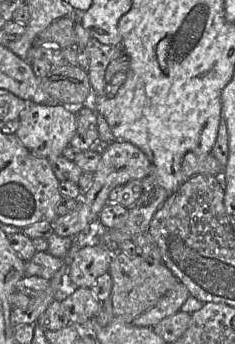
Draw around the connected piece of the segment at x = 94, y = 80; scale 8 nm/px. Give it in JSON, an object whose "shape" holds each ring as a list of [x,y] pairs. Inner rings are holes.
{"shape":[[[76,20],[75,46],[82,46],[89,55],[89,66],[86,70],[95,97],[106,96],[105,72],[108,64],[122,55],[121,46],[109,46],[99,43],[91,34]]]}

